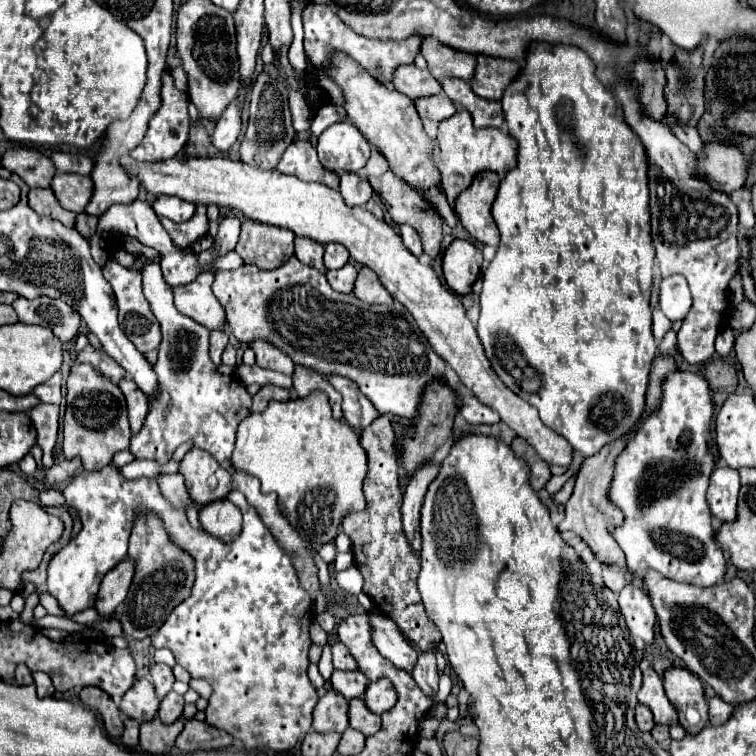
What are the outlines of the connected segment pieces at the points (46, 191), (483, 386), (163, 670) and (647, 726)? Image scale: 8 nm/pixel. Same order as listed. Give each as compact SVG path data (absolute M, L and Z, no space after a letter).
M32 188L28 194L28 200L30 200L30 208L34 212L38 212L42 216L50 216L54 220L60 220L64 226L70 226L70 228L74 226L76 214L70 210L64 210L58 204L52 188Z
M120 156L126 174L134 176L150 194L154 196L178 196L194 204L216 204L228 206L242 212L246 218L288 228L298 236L312 238L320 244L340 242L346 246L350 256L368 268L372 268L384 288L404 304L414 316L420 330L426 334L428 342L436 348L438 356L458 374L460 382L486 406L496 410L520 438L524 438L542 460L548 464L570 466L574 448L566 438L558 436L554 430L546 428L534 406L524 402L520 396L510 392L498 380L490 362L484 356L484 348L478 340L474 324L466 318L462 302L442 286L432 266L422 266L414 254L406 250L402 238L384 220L378 220L364 206L348 206L342 194L316 182L302 182L296 176L284 176L276 170L260 170L244 162L234 162L228 158L170 158L146 164L134 160L132 156Z
M154 664L154 666L150 668L150 674L152 674L154 688L156 688L156 696L162 700L162 698L172 690L172 684L174 684L172 668L166 666L166 664Z
M642 704L636 706L636 724L638 724L638 728L644 730L644 732L650 732L650 730L654 728L654 720L652 720L650 708L646 708L646 706L642 706Z

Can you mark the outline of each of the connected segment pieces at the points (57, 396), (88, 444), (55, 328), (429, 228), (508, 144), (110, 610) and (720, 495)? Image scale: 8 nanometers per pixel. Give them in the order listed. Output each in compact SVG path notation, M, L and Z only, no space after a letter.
M56 372L50 380L46 380L46 382L40 384L40 386L36 386L32 392L38 396L40 402L60 404L60 400L62 400L62 390L60 390L60 386L62 386L62 376L60 376L60 372Z
M74 364L66 382L64 412L64 456L80 458L84 470L102 470L112 456L130 446L130 426L126 416L126 400L120 388L90 364Z
M20 296L12 306L18 312L20 322L52 328L52 332L62 342L70 342L72 338L78 336L80 316L62 300L54 300L48 296L38 296L34 300L28 300Z
M386 172L380 178L370 178L370 184L386 202L392 220L410 224L422 238L424 252L430 258L438 256L442 242L442 220L428 208L424 198L392 172Z
M458 110L454 116L446 118L438 126L438 152L436 166L442 172L442 186L452 208L458 194L464 192L478 172L498 172L506 174L516 166L516 142L512 136L498 128L474 128L468 110Z
M130 558L122 560L122 564L112 568L104 576L100 584L100 592L96 596L96 604L94 604L100 616L112 616L116 612L116 608L124 602L128 594L132 576L134 576L134 562Z
M718 466L710 476L708 504L712 514L722 522L736 520L736 502L740 490L740 476L728 466Z

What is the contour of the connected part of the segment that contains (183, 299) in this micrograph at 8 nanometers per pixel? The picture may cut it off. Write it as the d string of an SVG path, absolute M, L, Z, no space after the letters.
M200 274L194 282L172 288L174 304L182 314L190 316L198 324L204 324L208 330L224 330L224 308L210 290L212 280L212 274Z

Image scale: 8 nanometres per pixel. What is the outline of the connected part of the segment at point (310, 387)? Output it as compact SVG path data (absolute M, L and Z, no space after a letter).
M296 366L292 380L294 380L294 392L296 392L300 398L308 396L308 394L314 392L314 390L320 390L320 392L328 394L330 406L332 406L332 416L334 416L336 420L342 420L342 410L340 410L342 396L340 396L340 394L334 390L334 386L332 386L330 382L326 382L318 372L314 372L314 370L310 370L310 368L304 368L304 366Z

